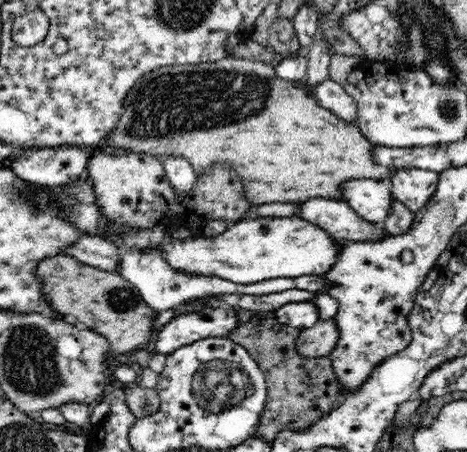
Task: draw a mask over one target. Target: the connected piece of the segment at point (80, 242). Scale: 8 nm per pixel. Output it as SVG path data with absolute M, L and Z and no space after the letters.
M81 236L72 246L67 246L63 254L70 255L85 265L91 265L103 271L117 271L118 261L123 251L113 242L97 236Z

